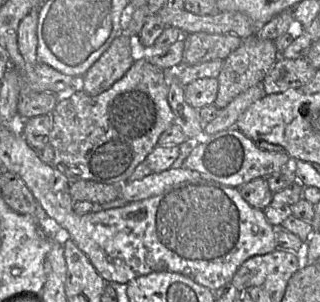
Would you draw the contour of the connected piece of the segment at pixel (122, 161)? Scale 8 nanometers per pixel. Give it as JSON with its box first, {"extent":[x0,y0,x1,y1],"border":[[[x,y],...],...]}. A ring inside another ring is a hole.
{"extent":[49,59,174,184],"border":[[[147,59],[135,61],[120,80],[99,95],[91,96],[83,91],[56,95],[59,95],[59,101],[53,112],[49,114],[53,121],[49,136],[49,144],[54,150],[51,166],[62,173],[69,183],[78,180],[105,184],[127,182],[135,168],[145,161],[158,145],[161,134],[174,124],[174,114],[168,102],[168,85],[163,69]]]}

